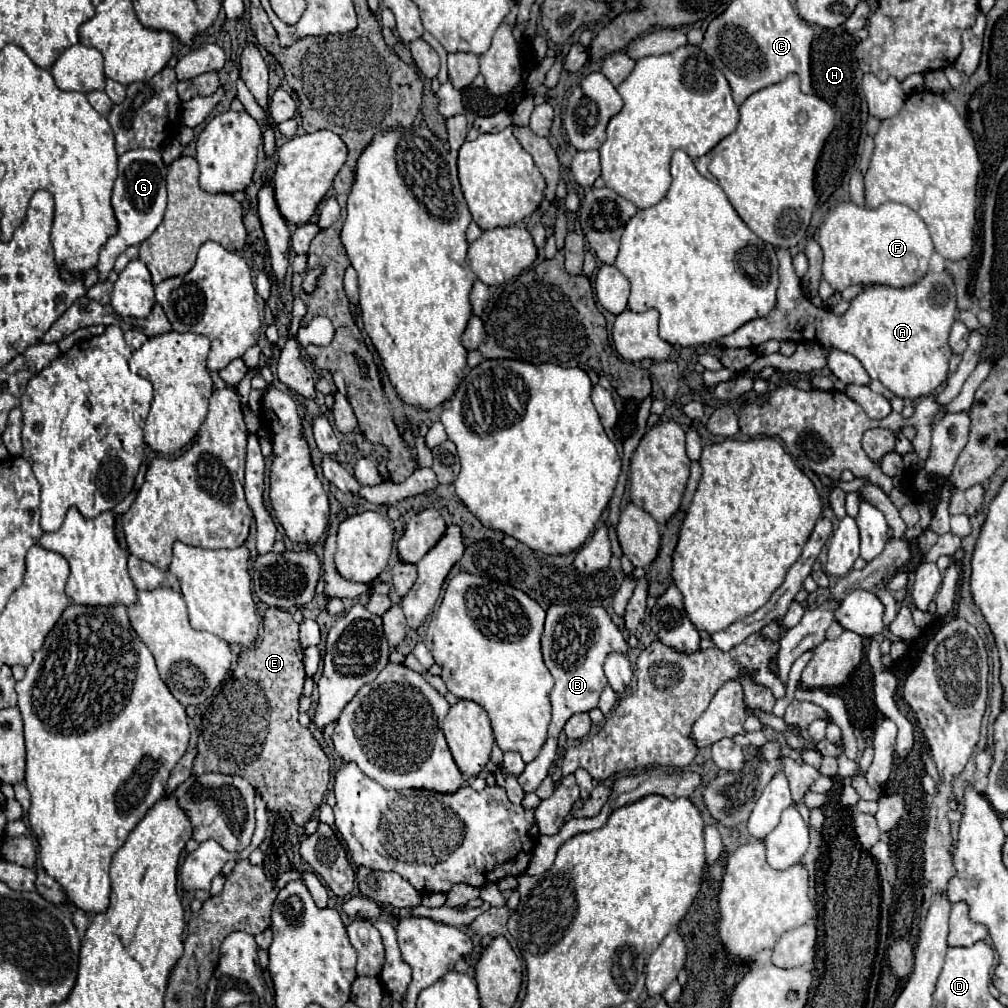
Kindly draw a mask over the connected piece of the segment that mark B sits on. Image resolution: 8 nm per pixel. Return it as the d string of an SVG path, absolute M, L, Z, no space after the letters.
M551 605L547 609L545 633L541 637L541 649L547 669L555 679L555 687L551 691L551 723L549 723L549 739L541 747L539 755L525 767L519 775L519 783L525 793L531 793L539 787L539 783L547 777L547 771L557 753L559 733L563 731L567 719L577 713L591 711L597 707L599 695L607 685L603 675L605 655L611 651L627 653L627 643L619 631L619 627L611 621L603 607L587 607L587 605Z

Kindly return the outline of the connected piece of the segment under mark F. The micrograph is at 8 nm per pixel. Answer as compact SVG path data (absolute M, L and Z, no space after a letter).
M853 201L839 203L821 223L817 243L825 255L823 279L835 291L869 283L907 287L927 272L947 269L951 262L935 251L923 219L911 207L893 201L877 209L859 207Z

